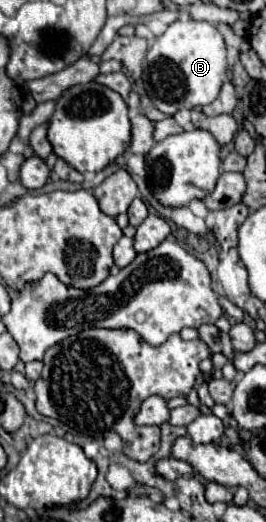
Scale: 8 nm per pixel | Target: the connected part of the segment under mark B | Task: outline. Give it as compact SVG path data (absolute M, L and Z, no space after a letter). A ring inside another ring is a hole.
M181 17L167 27L167 31L155 39L147 51L145 61L145 91L153 105L165 115L173 115L179 109L195 109L209 105L223 85L227 75L227 51L221 33L209 21L195 21Z

